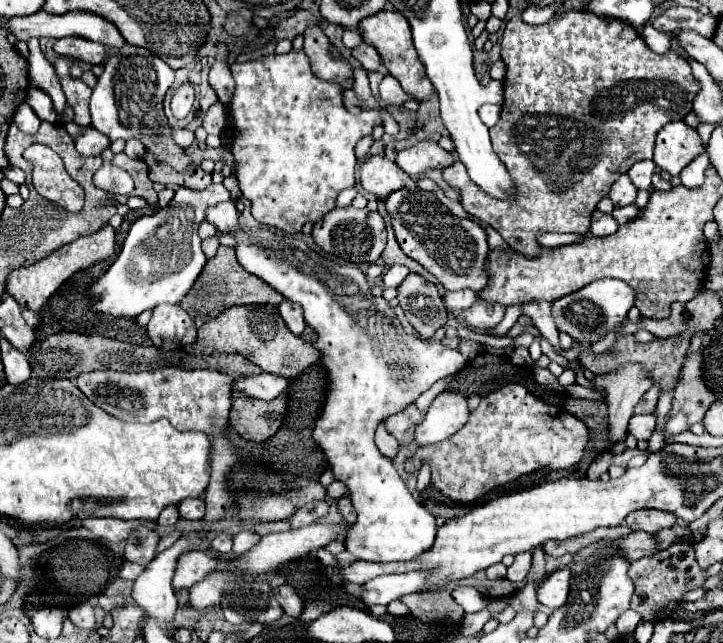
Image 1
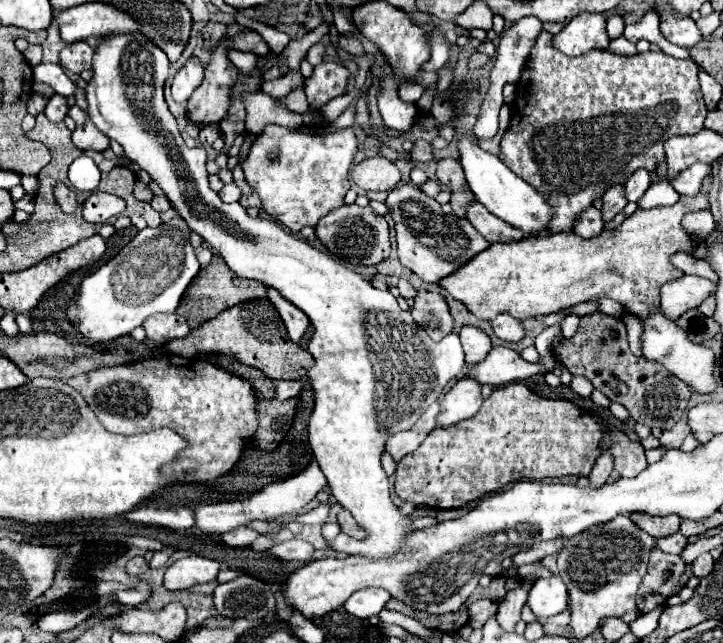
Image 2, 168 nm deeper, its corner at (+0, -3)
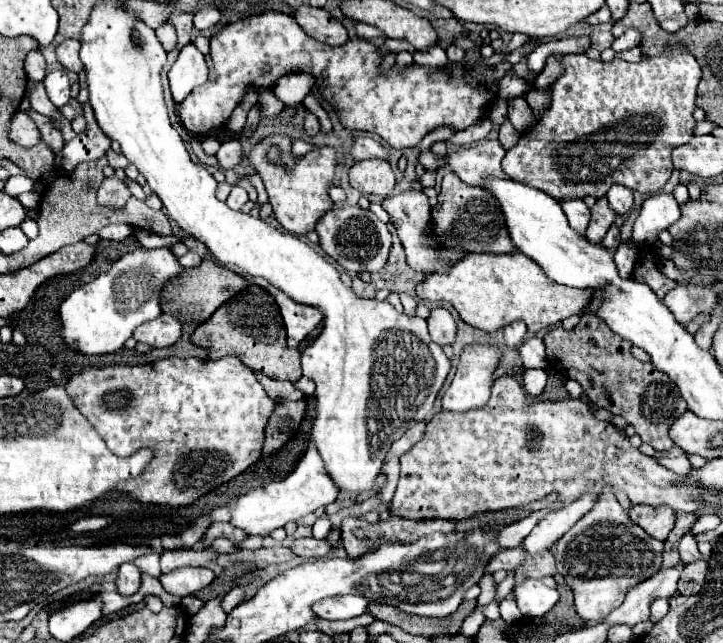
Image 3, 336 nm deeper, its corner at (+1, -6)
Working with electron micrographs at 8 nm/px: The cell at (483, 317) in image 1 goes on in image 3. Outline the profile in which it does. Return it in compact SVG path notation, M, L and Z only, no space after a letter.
M511 322L509 326L503 328L503 340L505 340L505 346L517 348L519 344L525 342L525 334L527 334L527 328L525 328L523 322Z

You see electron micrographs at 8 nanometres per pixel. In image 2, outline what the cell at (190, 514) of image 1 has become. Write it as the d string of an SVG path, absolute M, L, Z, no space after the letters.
M312 459L308 463L308 467L302 469L300 473L296 473L296 475L284 479L284 481L270 483L264 489L252 493L250 497L244 497L244 499L238 499L238 501L212 503L212 505L198 505L194 509L196 527L202 533L220 533L222 535L222 533L228 533L236 527L244 527L252 521L272 521L274 517L280 517L280 515L292 515L292 513L298 513L302 507L306 507L318 495L318 491L322 491L326 485L328 483L326 483L324 473L320 471L318 463Z

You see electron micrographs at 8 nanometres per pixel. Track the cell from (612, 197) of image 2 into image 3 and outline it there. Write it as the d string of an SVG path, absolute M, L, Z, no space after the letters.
M607 196L599 198L597 204L591 208L591 224L587 228L587 240L593 244L599 244L605 236L605 232L609 230L609 226L615 222L617 214L611 210Z

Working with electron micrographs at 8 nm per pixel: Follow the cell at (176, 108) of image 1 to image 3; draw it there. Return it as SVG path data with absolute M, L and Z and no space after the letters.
M187 44L179 52L177 62L169 70L169 84L171 84L173 100L177 104L183 102L185 96L193 88L197 88L203 82L207 82L207 74L209 74L209 68L205 64L203 54L193 44Z

